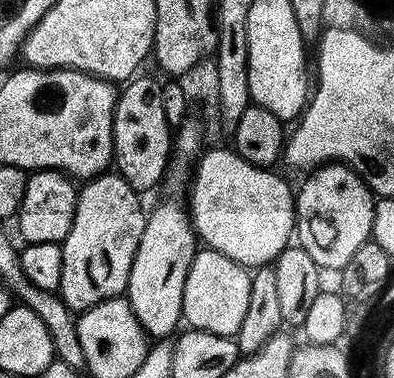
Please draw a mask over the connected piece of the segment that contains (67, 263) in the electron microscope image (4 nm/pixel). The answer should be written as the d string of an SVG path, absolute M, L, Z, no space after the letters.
M119 173L89 178L79 188L72 228L60 244L62 281L58 292L74 313L127 292L130 265L134 265L134 253L138 249L145 221L142 211L140 215L140 199L138 192Z

